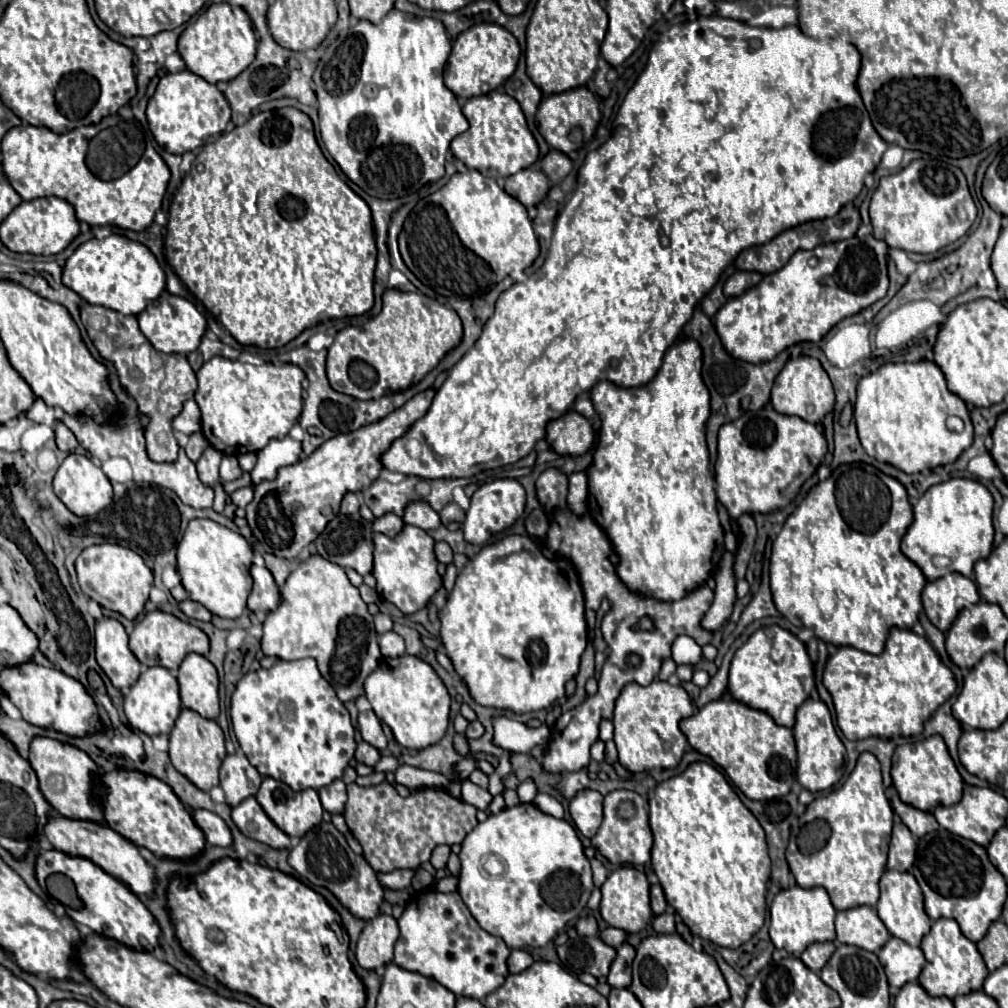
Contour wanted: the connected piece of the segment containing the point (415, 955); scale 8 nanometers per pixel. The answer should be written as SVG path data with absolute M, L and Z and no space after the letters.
M427 889L417 895L399 917L401 935L395 943L395 963L403 969L433 977L457 997L473 997L483 1001L491 991L499 989L509 975L507 959L511 949L481 929L457 891L441 893Z

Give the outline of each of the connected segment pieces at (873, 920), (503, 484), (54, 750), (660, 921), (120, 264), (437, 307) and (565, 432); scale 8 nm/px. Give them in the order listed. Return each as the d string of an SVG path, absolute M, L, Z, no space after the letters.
M867 905L837 911L835 927L839 943L853 945L873 953L877 953L891 937L885 923L879 919L877 911Z
M495 479L491 483L481 485L471 497L471 507L469 507L467 519L463 523L465 541L473 543L473 545L487 543L493 535L497 535L505 527L513 525L515 519L521 517L523 509L525 509L525 489L521 487L519 481L515 481L515 479Z
M35 737L29 749L29 763L39 777L39 787L45 799L57 815L77 821L93 821L101 825L105 823L101 801L93 795L93 781L95 777L99 777L99 769L97 765L93 765L93 759L87 753L55 739Z
M669 909L653 919L653 929L657 933L675 933L675 911Z
M109 235L105 239L89 239L77 247L63 267L63 283L91 305L137 315L165 291L165 273L145 245L123 235Z
M387 289L383 309L361 327L341 329L329 347L326 374L331 387L355 399L377 399L417 385L463 339L459 315L423 293Z
M567 411L563 417L549 421L547 443L559 455L583 455L593 445L593 427L577 411Z

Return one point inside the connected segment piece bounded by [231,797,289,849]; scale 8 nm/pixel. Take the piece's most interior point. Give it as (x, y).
(252, 821)

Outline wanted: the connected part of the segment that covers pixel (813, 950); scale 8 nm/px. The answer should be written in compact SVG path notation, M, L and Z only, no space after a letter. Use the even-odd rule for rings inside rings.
M833 941L811 943L811 945L803 951L801 961L803 961L809 969L813 969L815 973L819 973L819 971L825 967L825 963L829 961L829 957L833 955L833 951L835 951L835 943L833 943Z

